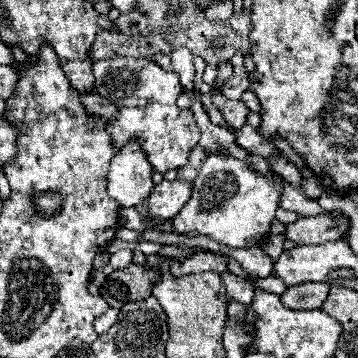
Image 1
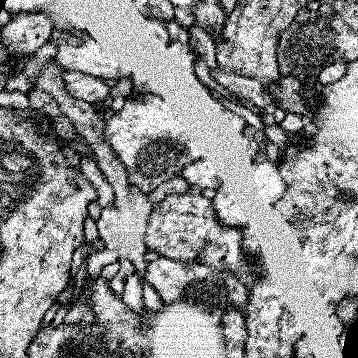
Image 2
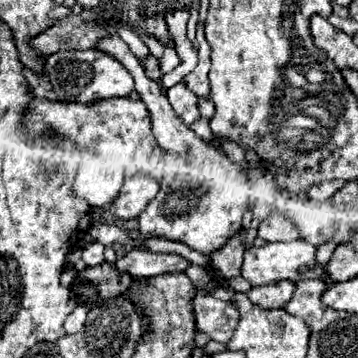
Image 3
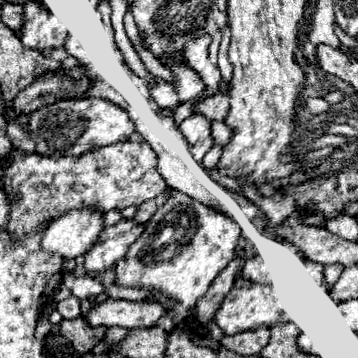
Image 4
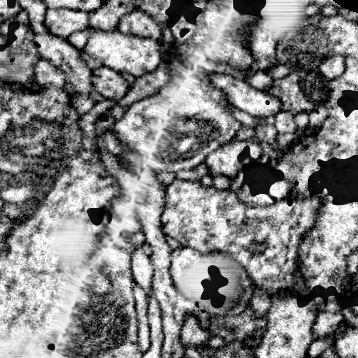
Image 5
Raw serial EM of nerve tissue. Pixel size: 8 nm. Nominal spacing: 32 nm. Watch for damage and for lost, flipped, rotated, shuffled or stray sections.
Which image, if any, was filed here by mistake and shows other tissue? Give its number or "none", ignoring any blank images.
none

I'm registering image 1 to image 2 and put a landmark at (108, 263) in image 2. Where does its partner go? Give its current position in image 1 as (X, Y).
(215, 77)

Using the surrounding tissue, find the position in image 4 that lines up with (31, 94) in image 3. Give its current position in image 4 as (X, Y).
(18, 152)

